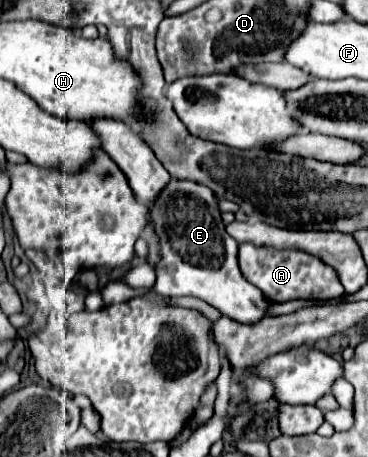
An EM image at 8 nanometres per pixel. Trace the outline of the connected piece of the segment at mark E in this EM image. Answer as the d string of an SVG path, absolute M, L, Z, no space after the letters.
M171 179L149 207L151 227L159 237L161 259L155 265L157 283L150 292L165 297L191 295L217 307L239 323L253 323L265 317L269 301L261 289L243 279L237 265L237 241L227 235L217 207L215 193L195 181Z

